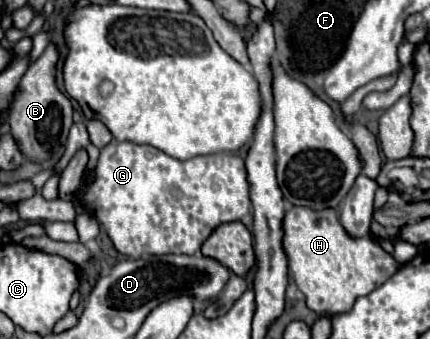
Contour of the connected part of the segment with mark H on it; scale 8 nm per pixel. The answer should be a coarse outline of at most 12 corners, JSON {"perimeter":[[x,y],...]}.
{"perimeter":[[336,209],[286,211],[282,247],[306,305],[348,311],[398,269]]}

